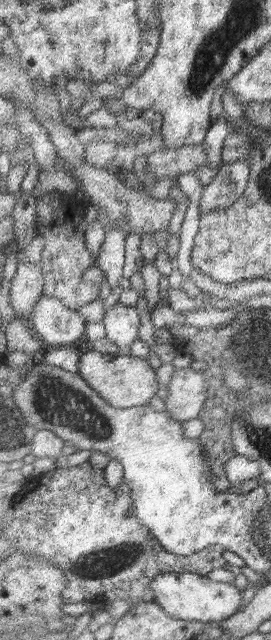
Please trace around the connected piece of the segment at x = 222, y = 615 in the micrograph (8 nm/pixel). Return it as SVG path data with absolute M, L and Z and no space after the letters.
M167 573L159 575L150 589L155 593L155 602L175 619L211 624L223 622L237 614L243 602L243 590L231 583L222 583L194 573Z

